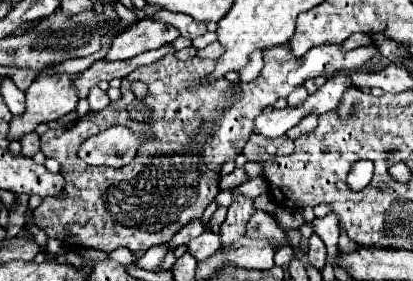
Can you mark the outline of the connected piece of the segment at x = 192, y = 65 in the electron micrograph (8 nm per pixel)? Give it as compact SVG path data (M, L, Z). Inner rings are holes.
M287 45L279 47L269 47L265 51L265 67L261 69L259 77L251 83L229 83L227 79L217 79L215 83L207 83L207 87L183 87L183 83L195 83L195 79L201 79L201 75L207 75L211 67L215 67L215 61L211 59L201 59L193 57L189 61L181 61L175 57L175 53L167 53L159 61L139 67L131 75L123 77L121 83L121 101L111 103L99 113L87 113L81 117L73 127L67 129L49 129L47 133L41 135L41 151L45 157L53 157L61 165L61 175L65 177L65 191L57 197L47 197L39 207L35 207L35 225L47 233L47 237L59 239L65 245L71 247L91 247L99 251L113 251L117 247L127 247L133 257L139 261L143 253L153 247L171 241L171 237L187 225L191 219L199 219L205 211L205 207L215 199L219 193L219 177L221 177L221 165L225 159L235 157L241 153L243 145L251 137L251 125L255 117L265 109L271 107L277 99L285 99L291 91L301 87L307 79L313 77L333 77L339 71L355 71L361 69L371 57L375 57L379 51L375 45L369 47L357 47L353 51L341 51L339 45L325 45L327 49L321 47L317 53L307 53L299 59L291 55ZM131 81L145 81L149 85L149 95L143 99L143 105L149 107L153 117L145 123L133 121L129 117L127 107L135 101L135 95L131 93ZM115 123L127 123L135 131L155 131L155 143L167 143L165 153L155 153L155 155L137 155L127 167L121 169L111 169L111 167L89 167L83 163L77 155L81 143L89 139L95 133L101 133L103 129L115 125Z

